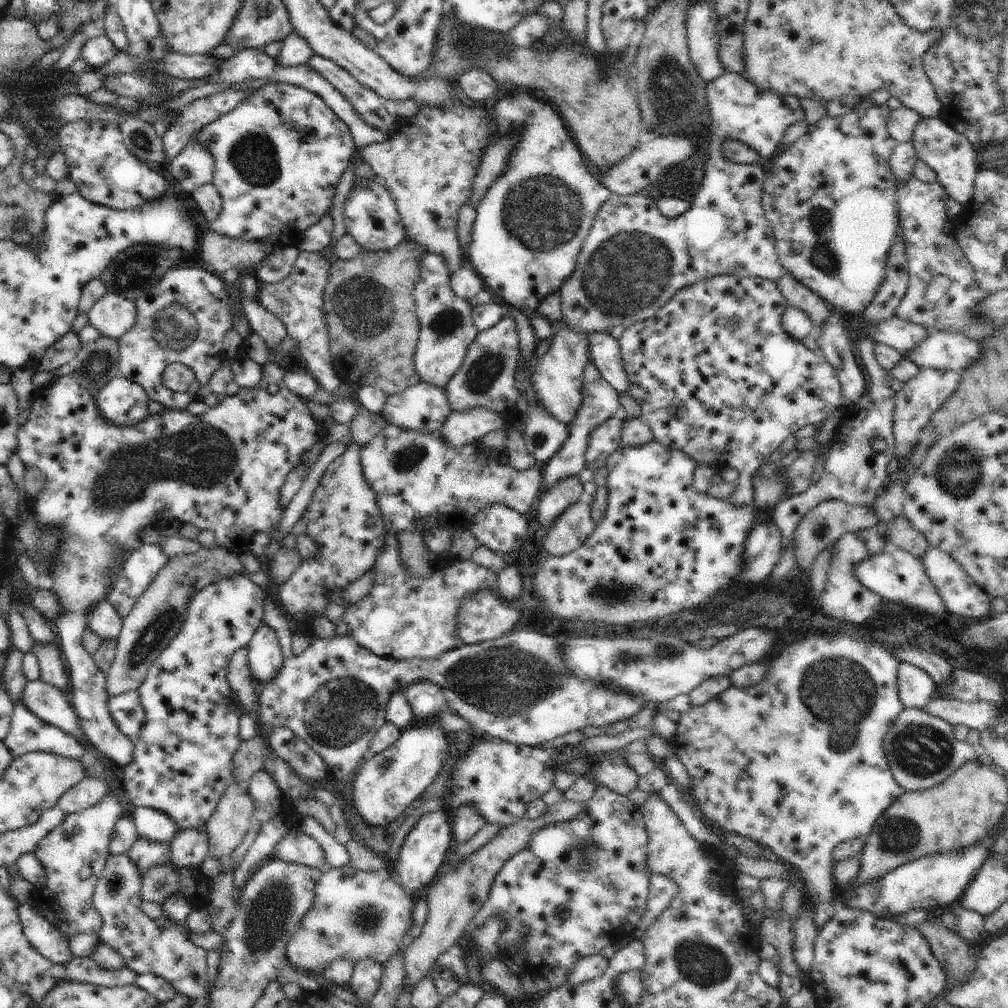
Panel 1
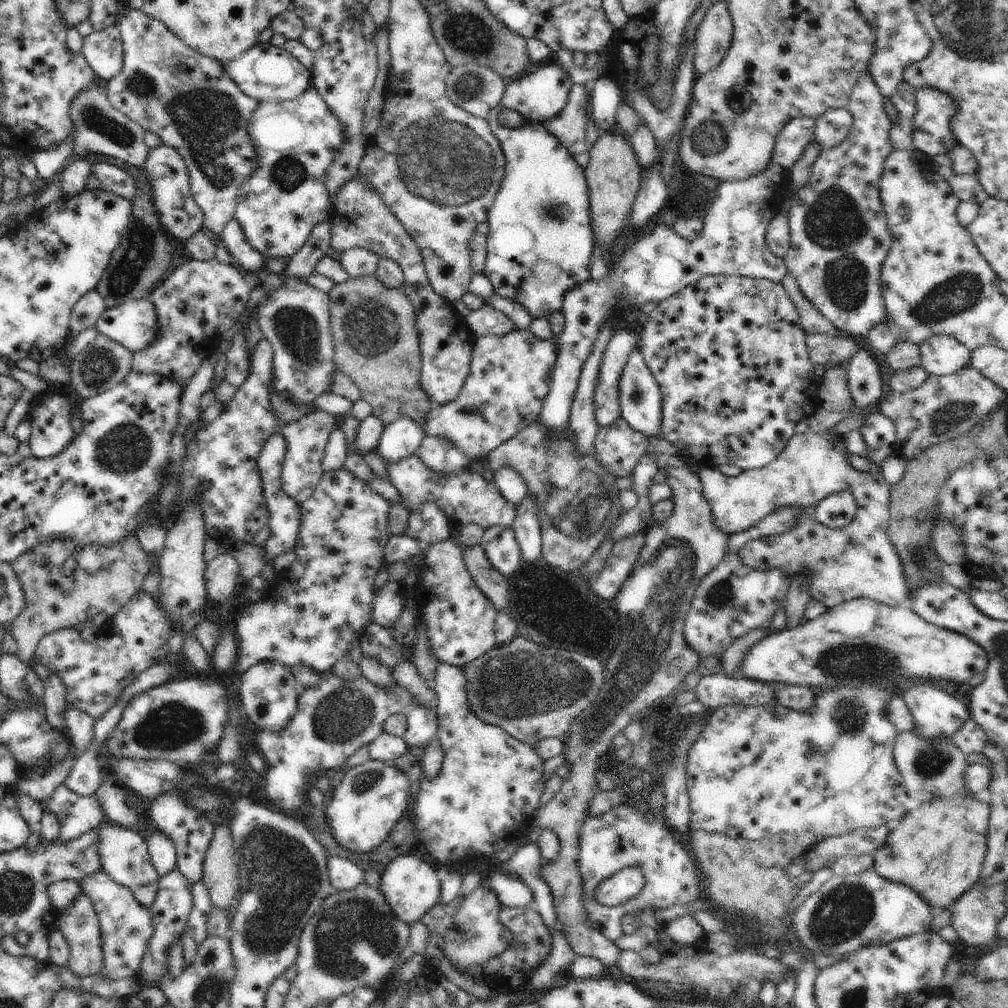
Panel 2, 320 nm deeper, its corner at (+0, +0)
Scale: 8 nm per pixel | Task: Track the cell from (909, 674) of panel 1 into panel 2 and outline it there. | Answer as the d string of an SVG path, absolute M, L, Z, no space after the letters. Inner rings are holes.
M920 684L904 694L913 718L914 731L925 741L938 737L950 739L971 718L969 708L958 698L934 685Z

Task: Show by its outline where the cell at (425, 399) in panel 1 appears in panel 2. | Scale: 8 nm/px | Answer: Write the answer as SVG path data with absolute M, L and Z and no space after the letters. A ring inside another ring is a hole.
M402 417L384 427L377 452L386 463L397 463L412 456L424 437L419 423L411 418Z

